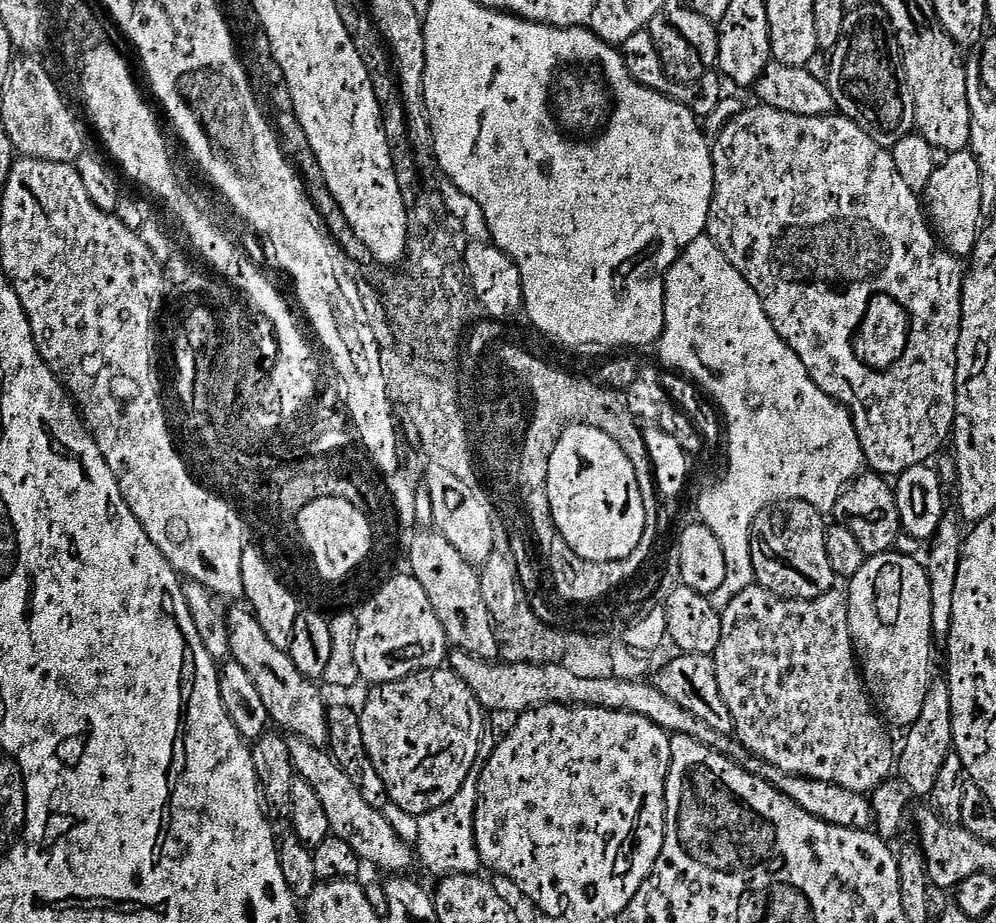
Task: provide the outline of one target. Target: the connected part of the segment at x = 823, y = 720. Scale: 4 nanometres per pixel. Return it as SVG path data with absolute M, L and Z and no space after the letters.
M752 582L747 588L735 593L729 599L732 601L725 606L724 612L722 608L719 613L720 641L714 653L716 677L718 678L718 690L722 690L722 702L726 702L726 710L730 710L735 739L739 740L753 756L760 757L783 772L818 778L822 782L834 782L864 794L873 787L874 782L881 779L880 771L884 768L884 755L888 752L888 736L884 733L883 722L885 723L885 721L878 715L877 709L864 687L862 673L852 646L852 635L848 625L848 602L845 593L836 591L824 590L807 598L780 596L777 592L772 592L768 588Z

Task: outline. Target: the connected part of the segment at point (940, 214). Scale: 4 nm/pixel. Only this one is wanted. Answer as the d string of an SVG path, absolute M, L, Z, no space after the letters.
M965 150L945 155L937 163L930 182L924 188L922 200L926 205L927 219L935 235L942 241L943 247L953 256L971 257L978 235L978 225L976 226L978 185L976 163L972 153Z

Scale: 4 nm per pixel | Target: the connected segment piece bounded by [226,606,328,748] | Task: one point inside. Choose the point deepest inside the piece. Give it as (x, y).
(292, 702)

